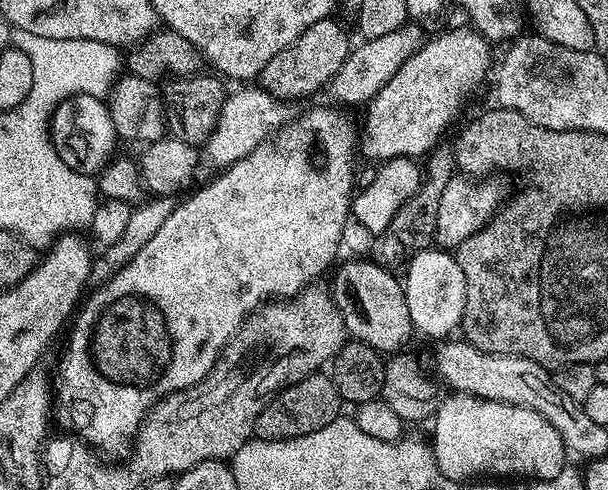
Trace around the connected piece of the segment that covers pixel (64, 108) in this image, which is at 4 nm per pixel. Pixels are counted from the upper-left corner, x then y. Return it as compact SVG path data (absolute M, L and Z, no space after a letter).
M75 94L65 102L56 105L56 110L50 119L50 135L58 156L67 166L74 168L80 174L91 174L93 176L99 175L100 171L108 165L114 154L112 149L118 145L114 120L110 120L107 101L104 98L95 98L89 94Z

